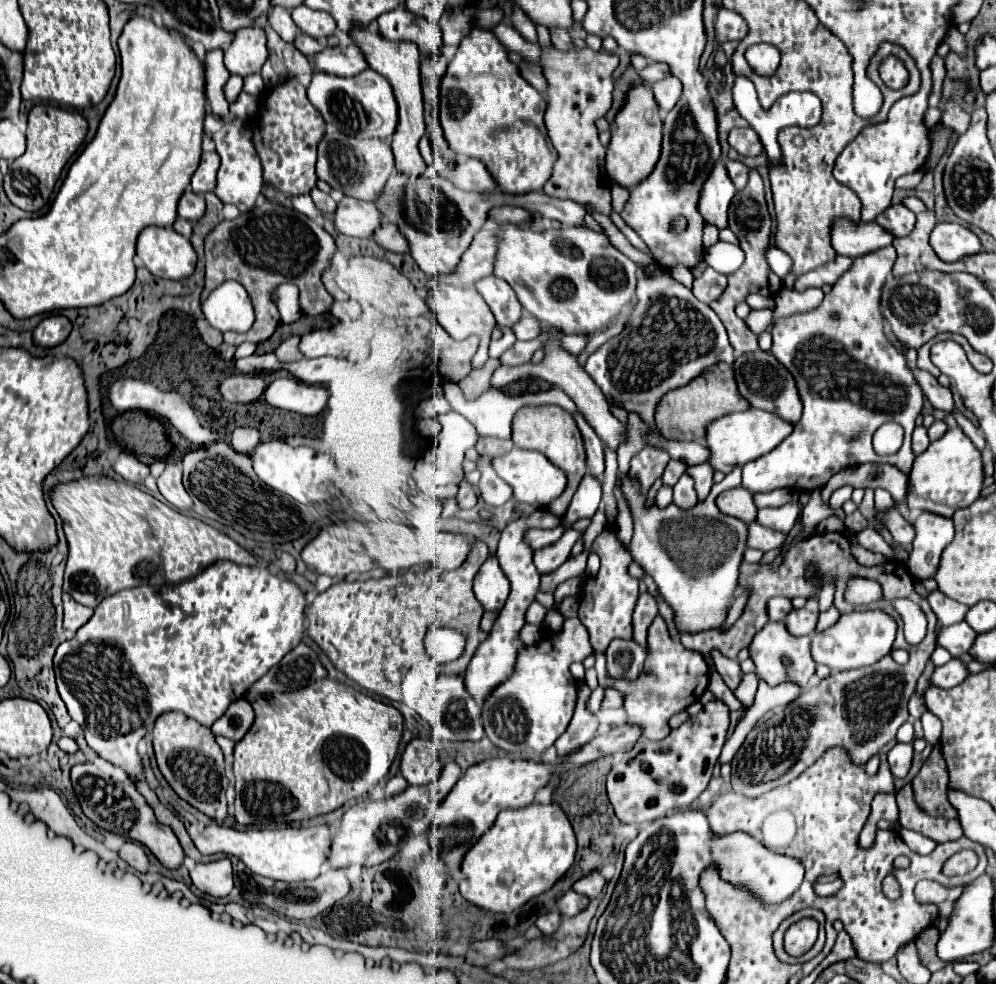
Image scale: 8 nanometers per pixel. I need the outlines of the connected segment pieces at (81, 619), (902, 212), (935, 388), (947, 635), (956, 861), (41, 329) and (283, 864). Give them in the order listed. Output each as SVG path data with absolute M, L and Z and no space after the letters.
M63 592L63 608L65 608L63 626L65 626L65 630L71 630L71 632L79 630L93 616L93 608L77 604L67 592Z
M891 204L875 218L875 222L893 236L907 236L913 230L913 212L903 204Z
M915 370L915 378L921 384L921 390L925 392L927 400L933 404L933 408L949 412L949 414L957 414L959 412L957 406L955 406L955 402L953 402L951 390L945 388L945 386L941 386L937 382L937 378L933 378L929 372L923 372L923 370Z
M967 622L953 624L951 628L941 626L937 634L937 646L943 646L945 650L949 650L951 656L961 656L969 650L975 636L977 636L975 630L971 630Z
M961 850L951 856L951 863L944 863L942 872L945 876L963 876L971 872L978 864L978 856L972 850Z
M53 314L41 320L41 324L35 328L33 338L41 346L57 346L61 344L71 332L71 320L65 318L63 314Z
M211 824L195 838L195 846L201 854L223 852L229 856L237 856L251 872L259 876L283 882L299 882L319 876L319 868L327 864L327 852L331 850L333 836L335 828L329 824L309 828L285 826L279 830L245 830L245 832Z

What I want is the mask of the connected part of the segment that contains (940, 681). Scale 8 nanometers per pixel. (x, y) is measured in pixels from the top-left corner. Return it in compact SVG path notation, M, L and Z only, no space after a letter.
M953 658L953 660L949 660L945 666L935 668L929 682L931 682L931 686L937 686L937 688L953 688L953 686L957 686L963 678L967 678L965 664Z

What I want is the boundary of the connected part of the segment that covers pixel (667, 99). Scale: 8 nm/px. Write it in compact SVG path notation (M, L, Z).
M669 76L669 78L663 78L661 82L651 84L651 90L658 107L661 108L660 111L665 113L674 108L675 102L677 102L677 98L681 94L681 82L677 78Z

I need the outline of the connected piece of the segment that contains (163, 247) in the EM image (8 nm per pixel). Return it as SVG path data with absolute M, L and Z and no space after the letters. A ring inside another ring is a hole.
M149 226L139 234L137 256L151 274L169 280L189 278L197 262L191 242L163 226Z

